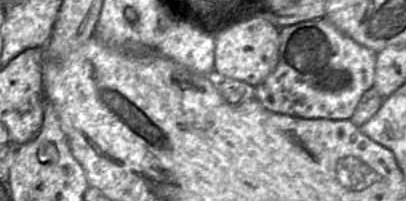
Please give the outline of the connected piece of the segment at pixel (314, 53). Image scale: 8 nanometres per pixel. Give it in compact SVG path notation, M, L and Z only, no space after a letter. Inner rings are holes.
M326 18L279 28L276 68L255 87L255 98L268 110L307 119L350 119L362 95L374 86L376 55Z

